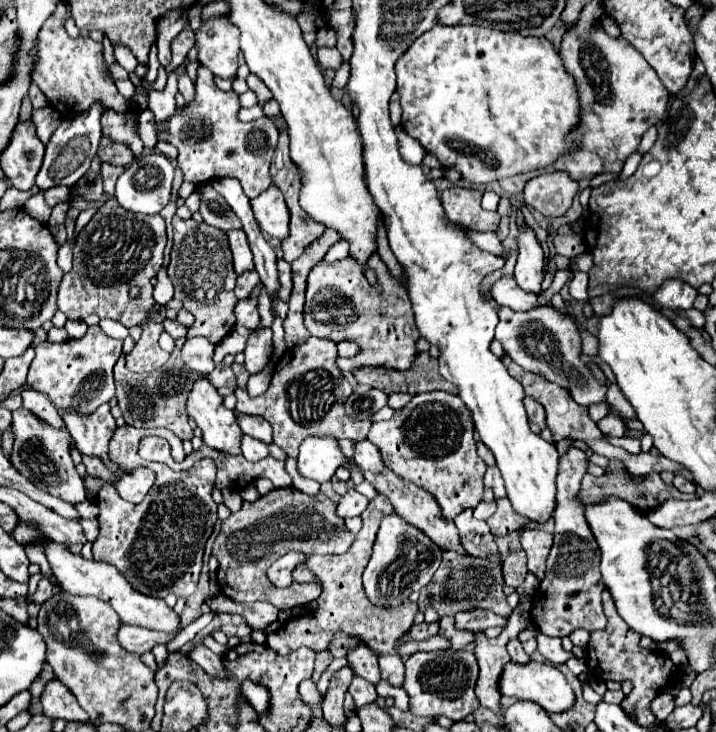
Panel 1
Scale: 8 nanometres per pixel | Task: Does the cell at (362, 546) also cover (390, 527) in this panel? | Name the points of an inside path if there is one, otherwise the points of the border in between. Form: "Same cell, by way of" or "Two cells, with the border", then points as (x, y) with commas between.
Two cells, with the border (383, 606), (373, 604), (367, 598), (362, 583), (362, 575), (373, 554), (373, 546), (380, 523), (383, 521), (384, 515), (392, 514), (394, 511)

